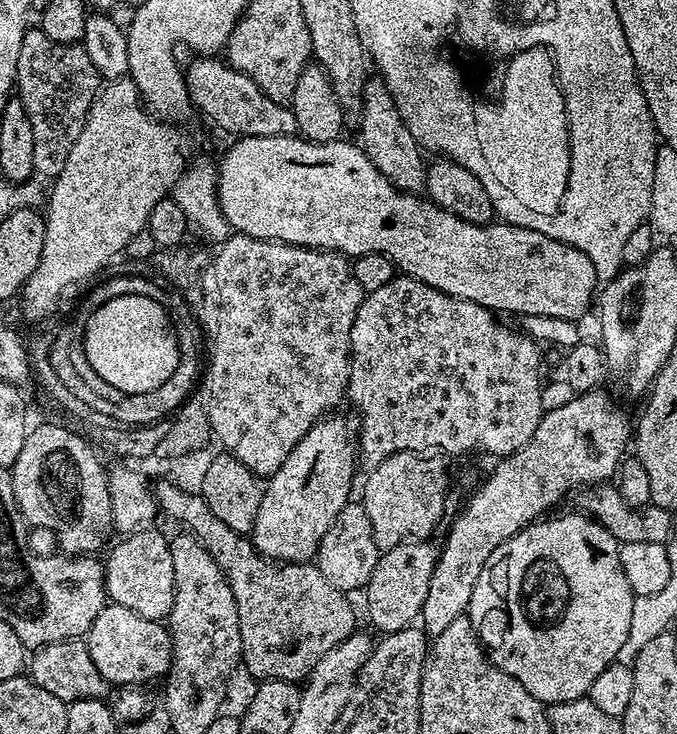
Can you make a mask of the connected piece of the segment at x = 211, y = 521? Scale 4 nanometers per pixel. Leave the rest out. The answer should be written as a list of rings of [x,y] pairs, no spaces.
[[[167,478],[161,479],[161,484],[155,485],[154,493],[156,503],[161,513],[170,519],[177,520],[181,529],[187,530],[195,536],[200,544],[207,549],[210,558],[218,562],[230,590],[234,594],[234,602],[238,606],[238,626],[240,627],[240,650],[242,653],[243,667],[248,667],[252,676],[257,676],[257,681],[290,680],[300,682],[307,678],[318,666],[322,654],[334,650],[338,642],[357,631],[356,612],[352,609],[349,597],[342,590],[330,586],[326,578],[316,569],[315,563],[290,564],[279,560],[269,560],[253,546],[247,535],[230,530],[218,514],[210,510],[203,495],[199,491],[187,492],[180,488],[176,482]]]

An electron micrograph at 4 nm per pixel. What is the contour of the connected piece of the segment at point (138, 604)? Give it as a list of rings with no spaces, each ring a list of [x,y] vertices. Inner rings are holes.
[[[144,526],[137,531],[129,532],[116,545],[111,545],[112,553],[105,559],[105,593],[107,599],[118,606],[126,606],[126,610],[134,610],[147,620],[167,621],[170,610],[174,606],[174,562],[172,561],[172,545],[169,537],[155,532],[154,527]]]

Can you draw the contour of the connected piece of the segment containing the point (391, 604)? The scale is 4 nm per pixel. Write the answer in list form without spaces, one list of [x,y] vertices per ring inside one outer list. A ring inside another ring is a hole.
[[[431,539],[410,540],[393,548],[381,551],[380,559],[376,561],[362,595],[368,603],[368,620],[377,628],[377,633],[387,634],[403,628],[413,627],[421,619],[420,611],[426,602],[426,590],[430,590],[430,574],[440,561],[440,549]]]

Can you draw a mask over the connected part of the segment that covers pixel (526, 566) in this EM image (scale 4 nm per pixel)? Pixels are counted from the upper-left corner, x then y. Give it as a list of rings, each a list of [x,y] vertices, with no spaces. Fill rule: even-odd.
[[[576,512],[553,520],[540,518],[527,524],[514,538],[502,542],[486,558],[466,613],[488,654],[488,661],[510,674],[510,678],[522,682],[545,706],[585,699],[590,686],[594,686],[594,678],[606,666],[617,663],[622,642],[630,634],[630,614],[636,601],[626,574],[622,574],[620,544],[597,520]]]

